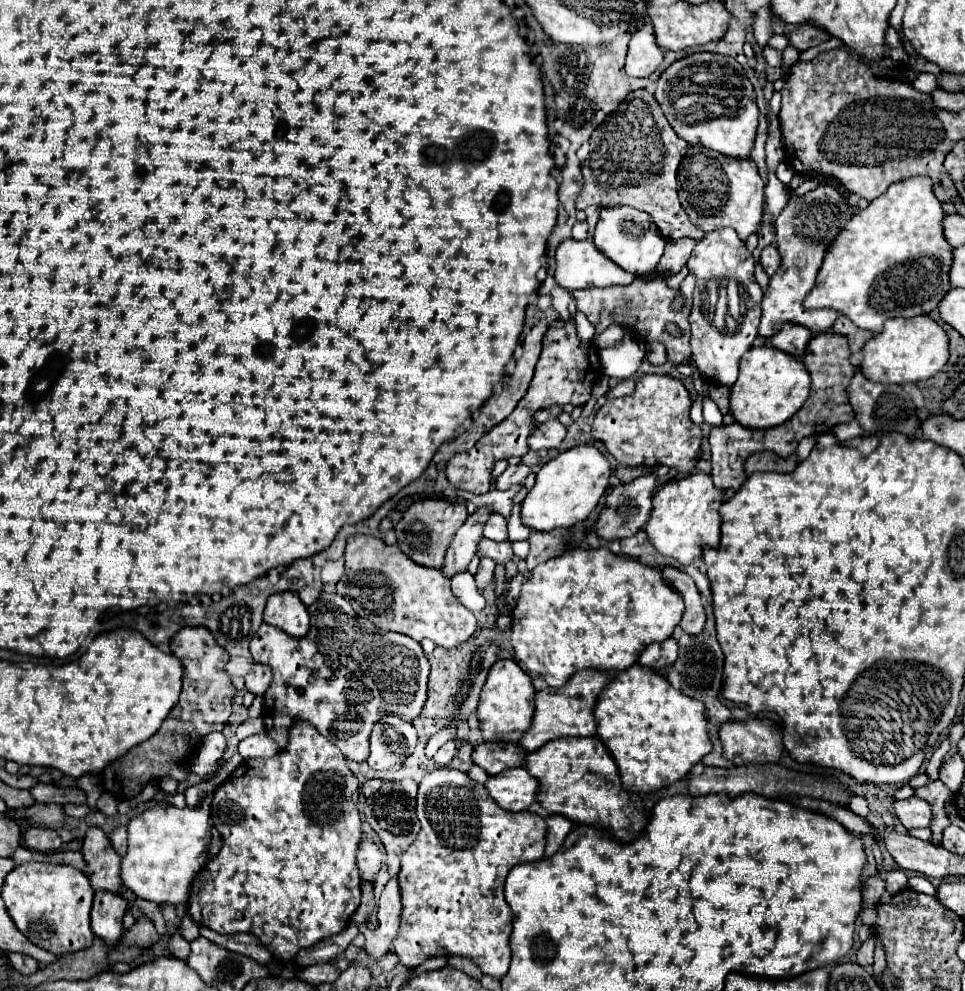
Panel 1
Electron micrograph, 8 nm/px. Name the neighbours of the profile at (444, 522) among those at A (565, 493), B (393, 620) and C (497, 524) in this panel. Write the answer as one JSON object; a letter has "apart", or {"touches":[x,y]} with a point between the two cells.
{"A":"apart","B":{"touches":[412,559]},"C":"apart"}

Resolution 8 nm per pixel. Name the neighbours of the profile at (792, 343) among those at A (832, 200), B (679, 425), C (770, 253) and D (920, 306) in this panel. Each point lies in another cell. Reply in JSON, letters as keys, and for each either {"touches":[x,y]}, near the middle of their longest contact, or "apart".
{"A":{"touches":[794,323]},"B":"apart","C":"apart","D":"apart"}

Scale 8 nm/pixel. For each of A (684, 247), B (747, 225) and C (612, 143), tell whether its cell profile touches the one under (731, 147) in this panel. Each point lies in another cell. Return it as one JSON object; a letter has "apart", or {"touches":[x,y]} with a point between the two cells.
{"A":"apart","B":{"touches":[717,151]},"C":{"touches":[668,121]}}

